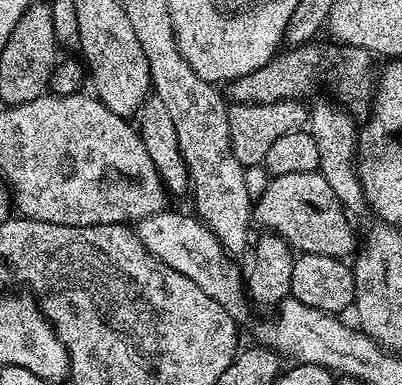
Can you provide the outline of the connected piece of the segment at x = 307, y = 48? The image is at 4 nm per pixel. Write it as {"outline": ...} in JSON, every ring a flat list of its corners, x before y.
{"outline":[[306,43,302,46,285,49,275,55,275,58,263,68,257,69,254,73,249,73,248,76,242,76,232,81,229,85,229,97,234,102,242,103,274,103,280,99,301,99,307,97,318,78,320,66,324,60,324,56,328,60,332,60,336,71,340,72,340,78,336,82,337,101,349,111,355,118,367,115,370,110,370,93,362,84,354,82,351,78,351,63,348,61,348,56,342,54,340,45,333,45,333,48,323,50,318,46,319,43]]}

